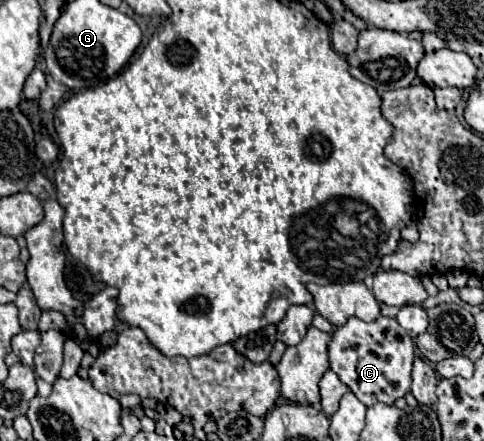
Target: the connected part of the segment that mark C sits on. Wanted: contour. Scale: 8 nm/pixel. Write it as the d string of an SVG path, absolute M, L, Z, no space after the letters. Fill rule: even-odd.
M380 315L378 319L366 323L358 317L350 317L346 325L334 331L328 345L328 355L330 369L366 407L378 401L392 405L398 397L404 397L410 391L414 345L404 329L400 329L396 319Z

